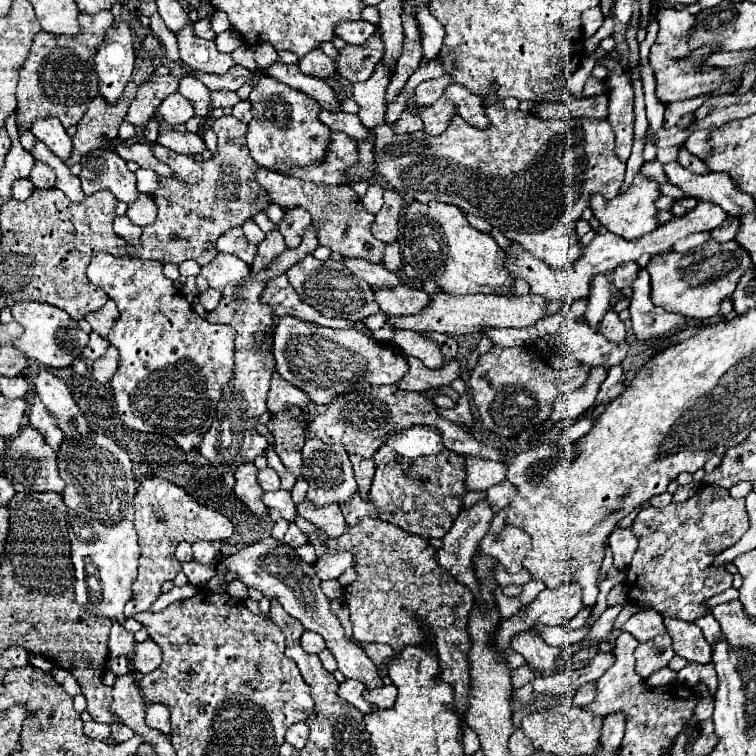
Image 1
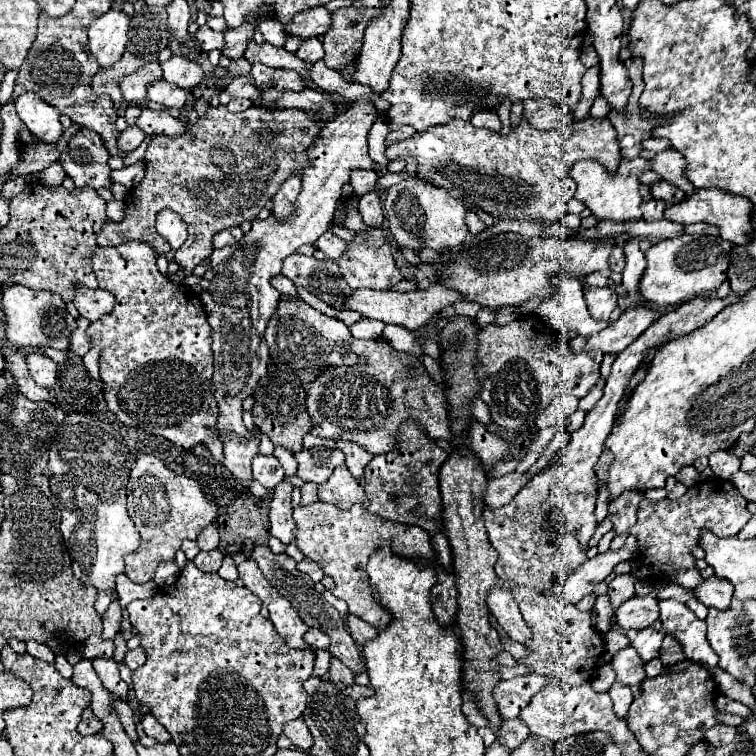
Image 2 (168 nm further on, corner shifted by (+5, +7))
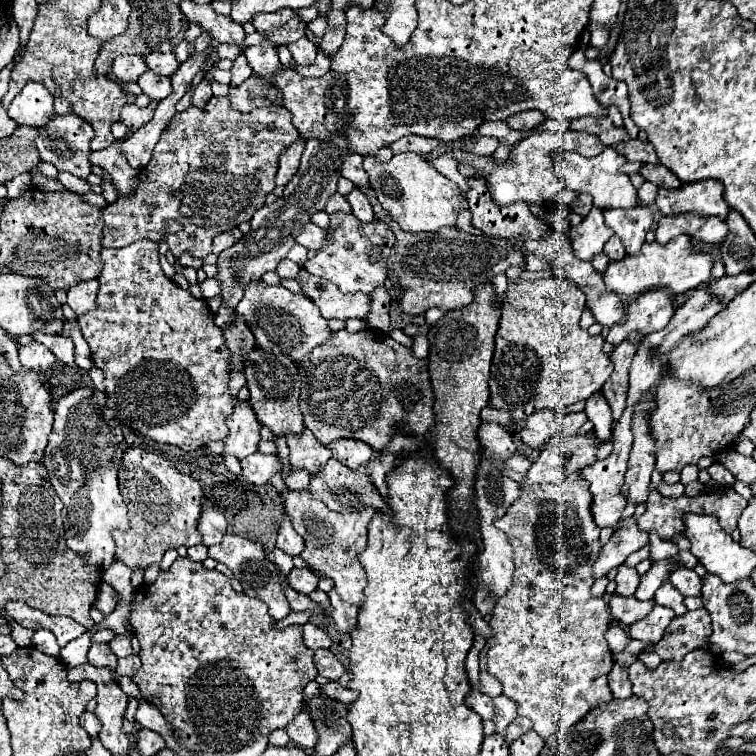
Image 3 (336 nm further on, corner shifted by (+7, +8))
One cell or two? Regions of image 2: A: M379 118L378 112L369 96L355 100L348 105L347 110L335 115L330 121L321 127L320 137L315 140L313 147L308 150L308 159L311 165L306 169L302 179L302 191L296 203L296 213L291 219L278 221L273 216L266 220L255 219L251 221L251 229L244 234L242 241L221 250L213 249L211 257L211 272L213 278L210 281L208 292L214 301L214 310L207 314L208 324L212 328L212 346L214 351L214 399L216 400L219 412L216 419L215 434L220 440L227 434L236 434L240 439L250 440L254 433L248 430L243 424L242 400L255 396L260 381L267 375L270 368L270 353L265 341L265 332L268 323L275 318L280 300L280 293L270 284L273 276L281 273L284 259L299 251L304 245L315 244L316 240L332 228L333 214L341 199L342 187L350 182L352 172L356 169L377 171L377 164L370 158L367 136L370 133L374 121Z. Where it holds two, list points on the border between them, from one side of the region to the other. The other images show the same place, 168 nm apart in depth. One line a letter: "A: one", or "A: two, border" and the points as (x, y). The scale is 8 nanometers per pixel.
A: one

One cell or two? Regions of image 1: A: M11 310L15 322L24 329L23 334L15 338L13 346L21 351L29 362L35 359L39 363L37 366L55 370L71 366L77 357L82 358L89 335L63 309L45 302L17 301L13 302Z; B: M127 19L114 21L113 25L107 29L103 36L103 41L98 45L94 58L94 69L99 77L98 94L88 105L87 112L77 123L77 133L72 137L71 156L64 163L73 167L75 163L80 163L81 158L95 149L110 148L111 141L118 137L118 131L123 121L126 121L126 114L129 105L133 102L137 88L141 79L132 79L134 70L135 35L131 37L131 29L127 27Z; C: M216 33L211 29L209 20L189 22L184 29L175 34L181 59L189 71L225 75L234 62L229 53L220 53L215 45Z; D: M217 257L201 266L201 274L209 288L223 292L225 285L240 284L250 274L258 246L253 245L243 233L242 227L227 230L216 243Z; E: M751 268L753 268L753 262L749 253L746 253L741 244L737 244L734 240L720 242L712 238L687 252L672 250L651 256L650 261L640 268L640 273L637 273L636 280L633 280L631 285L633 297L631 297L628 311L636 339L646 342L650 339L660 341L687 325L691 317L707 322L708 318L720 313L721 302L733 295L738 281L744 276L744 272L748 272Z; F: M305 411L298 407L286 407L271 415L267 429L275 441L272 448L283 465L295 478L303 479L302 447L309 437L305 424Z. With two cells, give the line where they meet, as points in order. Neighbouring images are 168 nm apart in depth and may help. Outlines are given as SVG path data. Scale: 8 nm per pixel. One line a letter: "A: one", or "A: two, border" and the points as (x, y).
A: one
B: two, border (130, 77), (120, 97), (114, 103), (108, 103), (98, 94)
C: two, border (194, 24), (193, 32), (197, 36), (213, 40)
D: two, border (218, 252), (233, 254), (249, 266)
E: two, border (642, 267), (649, 276), (650, 300), (656, 306), (683, 314), (688, 319)
F: one

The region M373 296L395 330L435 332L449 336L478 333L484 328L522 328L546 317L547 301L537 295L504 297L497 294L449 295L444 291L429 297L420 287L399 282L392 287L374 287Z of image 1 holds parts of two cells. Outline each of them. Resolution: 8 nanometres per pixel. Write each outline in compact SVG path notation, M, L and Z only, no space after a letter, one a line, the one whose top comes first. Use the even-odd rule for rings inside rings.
M399 282L392 287L374 287L373 296L384 314L408 316L429 306L431 297L420 287Z
M444 291L437 292L429 300L429 306L421 312L408 316L386 314L387 321L395 330L411 330L419 333L435 332L449 336L461 336L478 333L484 328L522 328L535 325L546 317L547 301L537 295L504 297L497 294L464 294L449 295Z

